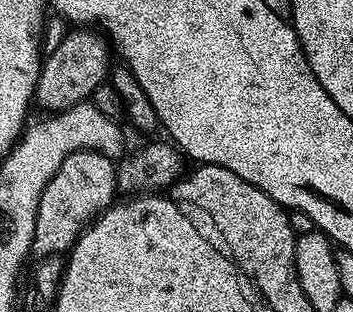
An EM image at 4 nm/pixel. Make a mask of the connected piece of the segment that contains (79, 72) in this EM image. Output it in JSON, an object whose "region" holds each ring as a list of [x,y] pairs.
{"region":[[[87,29],[70,30],[67,37],[59,44],[55,53],[44,56],[39,81],[37,82],[36,106],[41,106],[45,113],[56,113],[71,109],[77,103],[86,102],[93,90],[106,82],[109,71],[111,47],[100,34]]]}

